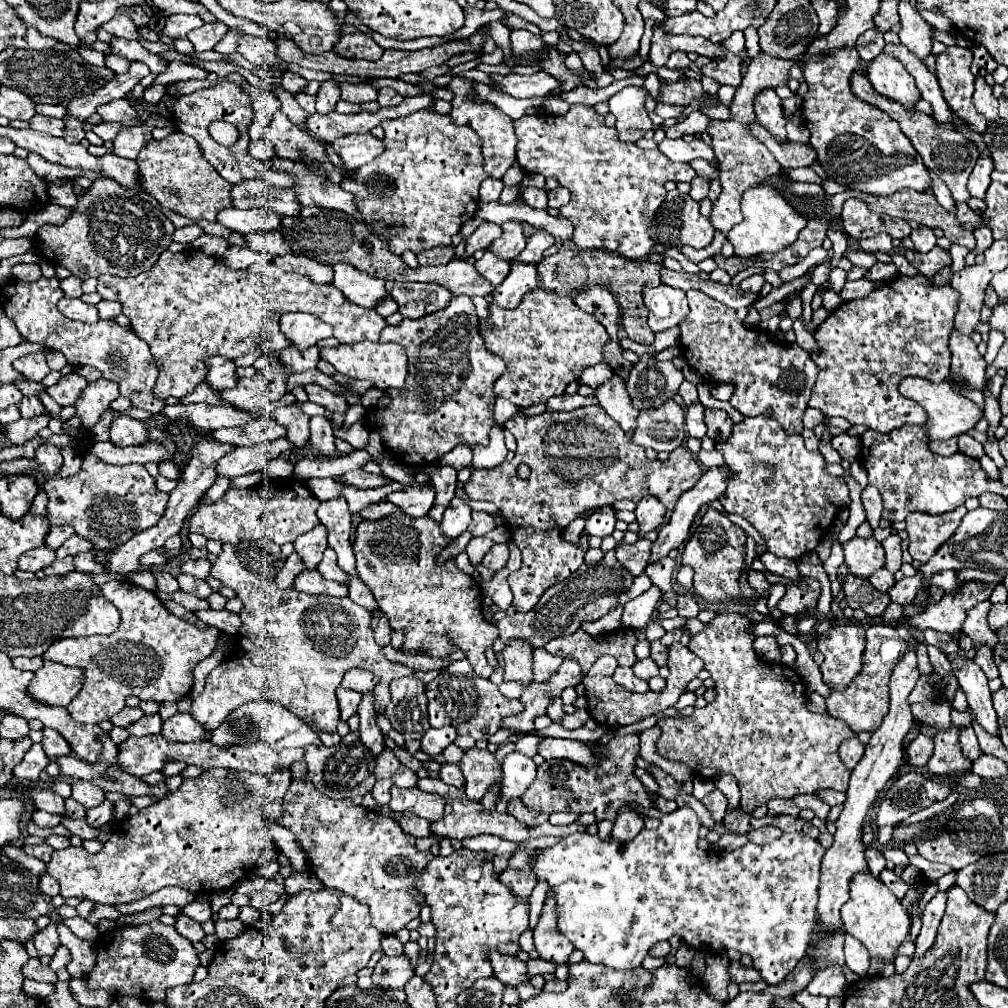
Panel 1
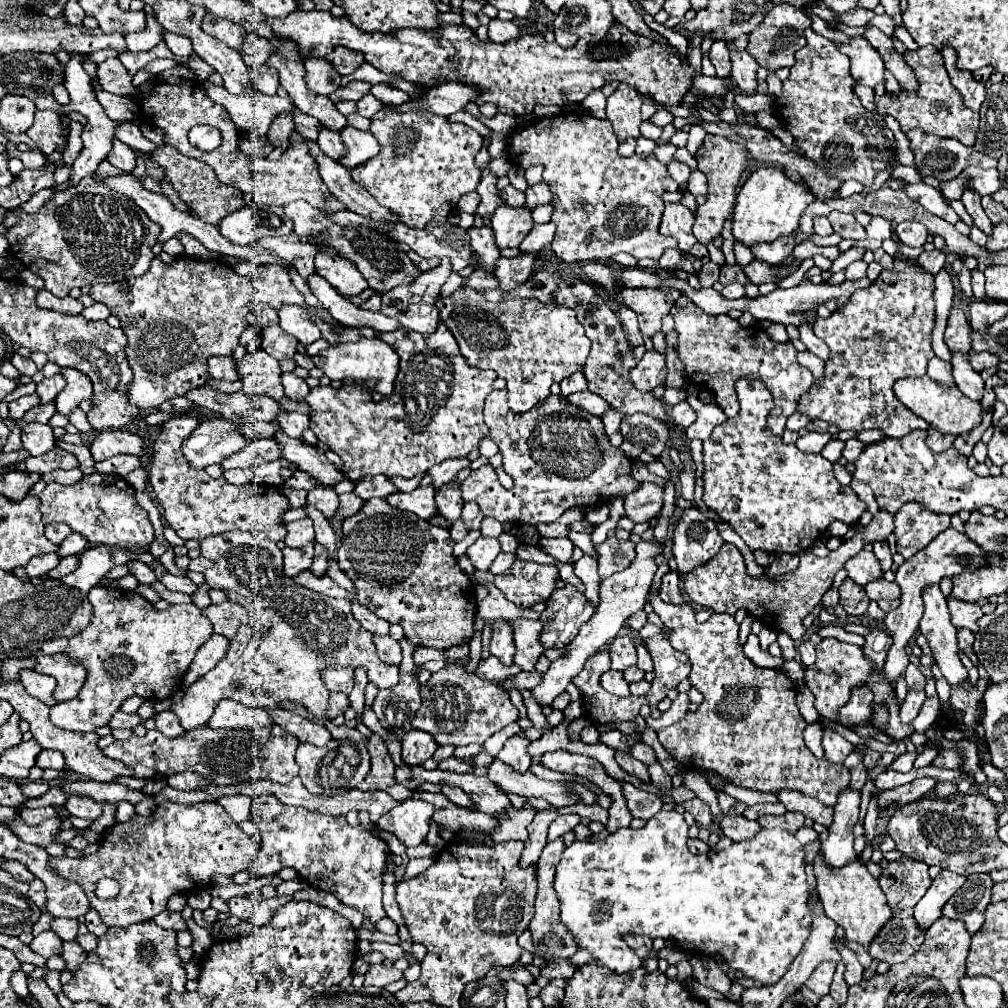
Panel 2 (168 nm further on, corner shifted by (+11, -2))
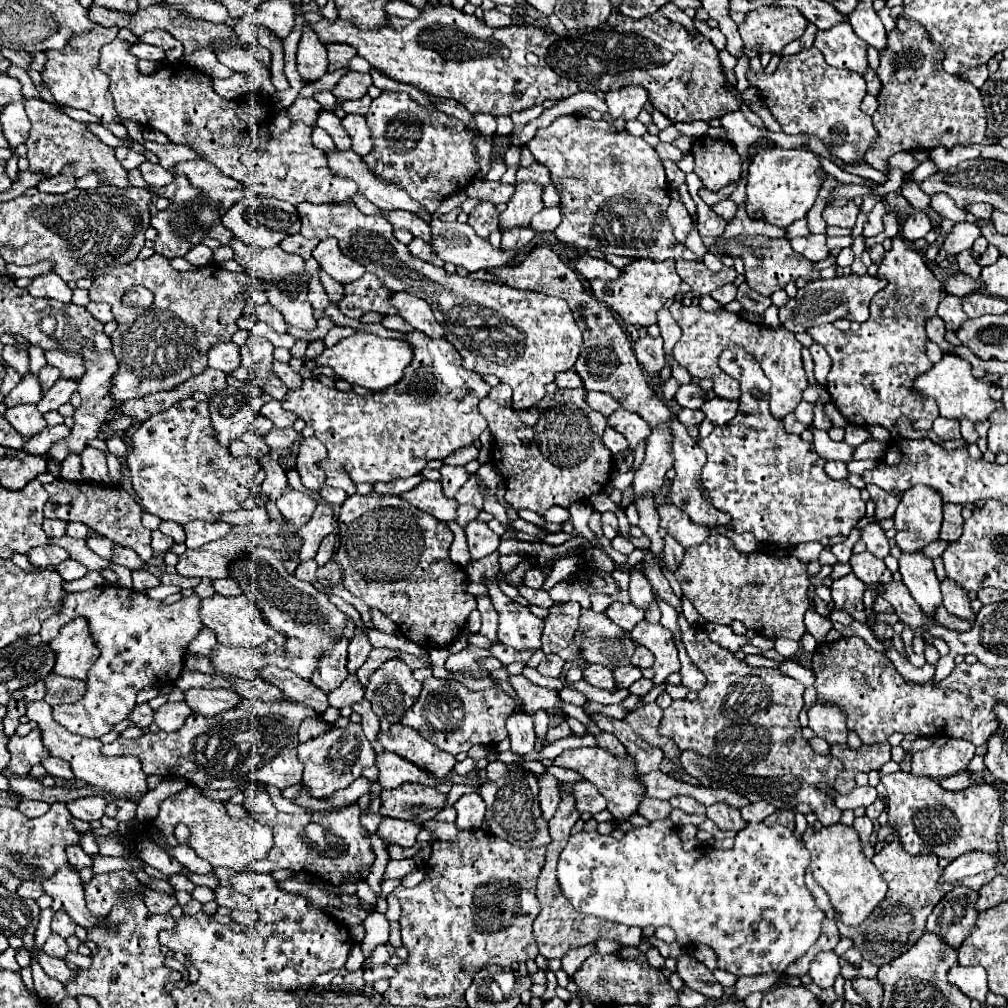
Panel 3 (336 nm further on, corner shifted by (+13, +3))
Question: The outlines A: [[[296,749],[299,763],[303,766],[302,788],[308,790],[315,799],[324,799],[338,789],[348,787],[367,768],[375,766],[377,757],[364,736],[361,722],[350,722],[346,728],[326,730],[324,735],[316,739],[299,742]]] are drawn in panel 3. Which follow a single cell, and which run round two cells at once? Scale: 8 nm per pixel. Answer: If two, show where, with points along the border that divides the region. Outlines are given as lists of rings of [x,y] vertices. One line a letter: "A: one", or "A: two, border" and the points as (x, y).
A: one

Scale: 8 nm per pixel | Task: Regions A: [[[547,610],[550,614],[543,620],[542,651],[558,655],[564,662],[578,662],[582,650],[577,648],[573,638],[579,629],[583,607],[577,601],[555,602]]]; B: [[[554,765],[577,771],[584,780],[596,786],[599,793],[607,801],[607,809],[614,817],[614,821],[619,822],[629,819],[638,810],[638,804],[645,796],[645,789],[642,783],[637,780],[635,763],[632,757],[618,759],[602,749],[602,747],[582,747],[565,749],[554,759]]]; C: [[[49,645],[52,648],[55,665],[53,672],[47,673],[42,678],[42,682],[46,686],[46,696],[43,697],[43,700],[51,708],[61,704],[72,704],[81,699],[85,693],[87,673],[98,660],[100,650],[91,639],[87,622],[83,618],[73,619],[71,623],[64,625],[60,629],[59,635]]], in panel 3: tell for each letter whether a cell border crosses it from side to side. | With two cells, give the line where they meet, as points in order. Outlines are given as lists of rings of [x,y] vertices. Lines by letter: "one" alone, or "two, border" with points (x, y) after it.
A: one
B: one
C: two, border (52, 672), (68, 677), (84, 681)

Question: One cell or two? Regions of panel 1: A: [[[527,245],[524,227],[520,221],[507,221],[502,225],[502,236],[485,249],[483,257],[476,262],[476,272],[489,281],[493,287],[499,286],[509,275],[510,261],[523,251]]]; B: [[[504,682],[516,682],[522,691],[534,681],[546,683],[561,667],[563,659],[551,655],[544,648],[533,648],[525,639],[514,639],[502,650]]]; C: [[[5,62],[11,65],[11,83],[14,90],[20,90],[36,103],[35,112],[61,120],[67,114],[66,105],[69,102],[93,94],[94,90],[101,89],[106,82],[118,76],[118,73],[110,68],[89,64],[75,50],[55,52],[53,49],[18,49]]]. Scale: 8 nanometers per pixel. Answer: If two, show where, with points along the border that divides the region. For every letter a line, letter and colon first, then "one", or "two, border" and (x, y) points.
A: two, border (486, 249), (498, 256), (509, 261)
B: two, border (534, 648), (532, 650), (534, 680)
C: two, border (36, 104), (60, 103), (65, 106)

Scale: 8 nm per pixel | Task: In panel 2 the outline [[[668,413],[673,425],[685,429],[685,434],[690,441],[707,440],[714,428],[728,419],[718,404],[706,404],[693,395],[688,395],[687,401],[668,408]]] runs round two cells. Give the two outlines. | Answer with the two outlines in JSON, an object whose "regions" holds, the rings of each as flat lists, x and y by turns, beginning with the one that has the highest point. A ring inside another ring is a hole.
{"regions":[[[688,395,687,402,696,412,696,421,688,429,685,429,686,436,691,440,698,439,705,441,710,438,714,428,726,422,728,416,718,407,718,404,706,404,693,395]],[[682,401,680,404,675,404,668,408,669,417,673,421,673,425,683,429,688,429,688,426,696,421,696,412,690,407,687,401]]]}

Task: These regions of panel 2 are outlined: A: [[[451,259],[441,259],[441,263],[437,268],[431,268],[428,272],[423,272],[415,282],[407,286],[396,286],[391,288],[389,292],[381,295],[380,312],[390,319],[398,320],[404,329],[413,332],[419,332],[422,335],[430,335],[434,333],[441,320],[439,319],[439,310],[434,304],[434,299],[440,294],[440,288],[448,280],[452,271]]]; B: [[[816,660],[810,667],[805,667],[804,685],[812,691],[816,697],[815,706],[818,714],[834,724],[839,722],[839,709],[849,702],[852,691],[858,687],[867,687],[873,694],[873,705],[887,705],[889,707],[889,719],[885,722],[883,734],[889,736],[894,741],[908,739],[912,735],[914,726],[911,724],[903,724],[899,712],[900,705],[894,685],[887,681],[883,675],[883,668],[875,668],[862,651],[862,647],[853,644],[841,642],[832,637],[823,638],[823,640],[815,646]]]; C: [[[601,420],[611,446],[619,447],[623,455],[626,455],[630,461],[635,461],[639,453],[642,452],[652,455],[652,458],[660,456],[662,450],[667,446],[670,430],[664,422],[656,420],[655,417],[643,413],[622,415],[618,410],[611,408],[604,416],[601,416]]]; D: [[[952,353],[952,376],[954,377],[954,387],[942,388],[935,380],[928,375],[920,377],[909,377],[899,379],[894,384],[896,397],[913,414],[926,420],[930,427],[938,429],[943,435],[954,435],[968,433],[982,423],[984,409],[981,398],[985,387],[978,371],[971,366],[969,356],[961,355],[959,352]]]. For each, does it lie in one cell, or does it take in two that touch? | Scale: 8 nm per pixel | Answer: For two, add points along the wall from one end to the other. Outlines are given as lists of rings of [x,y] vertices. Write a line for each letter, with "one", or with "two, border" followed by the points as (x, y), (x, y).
A: one
B: one
C: two, border (623, 415), (619, 424), (622, 436), (619, 447)
D: two, border (955, 384), (966, 395), (980, 401)

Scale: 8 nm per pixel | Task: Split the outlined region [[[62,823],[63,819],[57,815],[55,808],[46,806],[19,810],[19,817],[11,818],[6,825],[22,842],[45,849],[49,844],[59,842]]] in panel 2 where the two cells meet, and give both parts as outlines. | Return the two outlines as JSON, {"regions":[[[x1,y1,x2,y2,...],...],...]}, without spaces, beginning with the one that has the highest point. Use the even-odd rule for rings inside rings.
{"regions":[[[46,806,36,809,19,810,19,817,24,819,24,822,30,826,41,824,43,820,47,820,57,816,57,811,52,806]],[[58,815,43,820,41,824,30,826,24,822,21,817,13,817,7,823,7,828,10,829,22,842,40,846,40,848,47,848,49,844,58,843,58,834,60,834,60,827,63,826,63,819]]]}

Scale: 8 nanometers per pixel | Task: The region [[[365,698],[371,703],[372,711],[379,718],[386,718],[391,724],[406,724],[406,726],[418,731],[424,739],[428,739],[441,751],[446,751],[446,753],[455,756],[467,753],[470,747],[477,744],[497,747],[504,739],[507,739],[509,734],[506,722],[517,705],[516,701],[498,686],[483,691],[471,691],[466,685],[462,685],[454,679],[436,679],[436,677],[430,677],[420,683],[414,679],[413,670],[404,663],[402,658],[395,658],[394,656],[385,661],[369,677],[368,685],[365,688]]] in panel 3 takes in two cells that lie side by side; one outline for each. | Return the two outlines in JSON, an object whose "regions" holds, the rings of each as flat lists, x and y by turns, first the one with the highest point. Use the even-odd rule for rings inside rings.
{"regions":[[[392,656,369,677,365,698,379,718,395,724,416,703,422,687,402,658]],[[430,677,423,681,419,698,399,723,412,727,441,751,458,756,467,753,474,745,497,747,507,739,509,734,506,722,516,705,516,701,498,686,471,691,454,679]]]}

